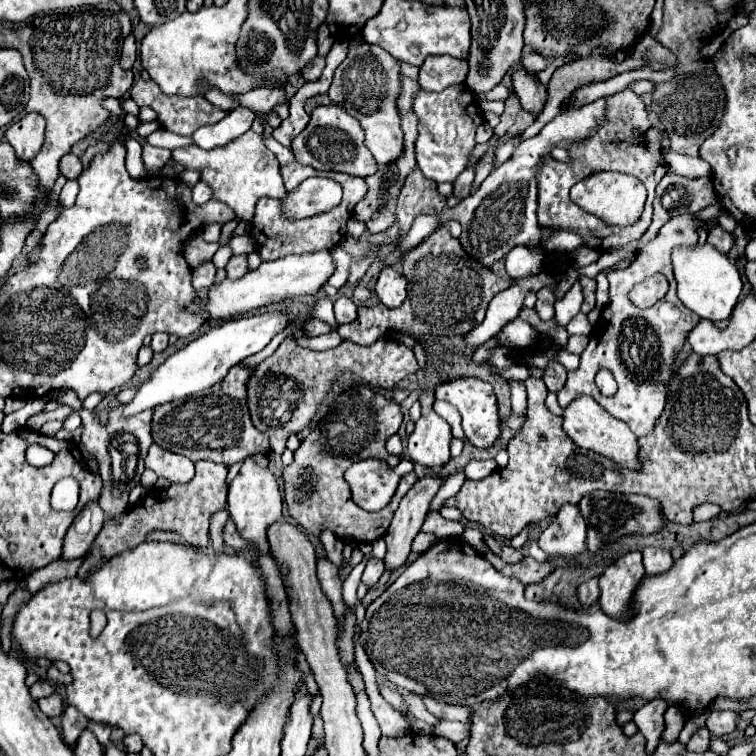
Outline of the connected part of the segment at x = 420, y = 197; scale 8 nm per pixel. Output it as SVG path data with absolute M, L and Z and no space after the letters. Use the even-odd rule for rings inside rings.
M414 171L406 177L396 215L398 215L398 225L400 225L400 237L408 233L412 227L416 215L420 213L440 213L446 207L446 197L436 191L436 181L428 181L420 171Z

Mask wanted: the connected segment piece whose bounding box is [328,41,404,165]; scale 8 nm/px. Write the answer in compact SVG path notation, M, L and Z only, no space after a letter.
M354 43L350 45L350 53L346 57L346 61L336 69L334 73L334 79L332 79L332 85L328 89L328 97L342 105L352 117L356 117L366 133L366 147L372 151L374 159L378 165L388 165L392 161L396 161L402 153L404 153L404 139L402 139L402 131L400 131L400 117L396 113L396 97L398 97L398 91L400 91L400 65L394 57L388 57L388 53L384 53L384 49L376 49L376 45L370 49L366 47L368 51L362 53L362 45L366 47L366 43Z

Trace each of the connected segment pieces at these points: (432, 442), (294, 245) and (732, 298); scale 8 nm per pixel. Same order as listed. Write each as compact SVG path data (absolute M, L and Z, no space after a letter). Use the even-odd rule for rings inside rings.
M434 389L420 393L422 415L414 433L408 437L408 457L424 467L444 467L450 461L450 425L432 409Z
M298 161L282 165L280 173L282 173L286 189L294 189L296 185L300 185L300 181L304 181L304 177L334 179L344 187L344 197L342 197L342 203L336 209L332 209L332 213L324 213L324 215L308 219L308 221L284 221L280 217L280 201L270 199L270 197L262 197L256 203L256 213L252 217L252 225L250 225L250 231L248 231L248 235L252 237L252 243L256 245L256 251L260 253L262 261L274 261L274 259L290 255L290 253L310 253L310 251L322 251L322 249L336 247L346 235L346 223L348 223L348 219L352 219L356 203L366 195L366 189L368 189L366 181L362 177L360 179L348 177L348 175L336 173L336 171L316 171L308 165L300 165Z
M704 243L696 247L676 247L672 253L672 261L674 261L674 275L678 279L678 299L702 319L708 321L728 319L742 291L740 275L736 267L730 263L728 255Z

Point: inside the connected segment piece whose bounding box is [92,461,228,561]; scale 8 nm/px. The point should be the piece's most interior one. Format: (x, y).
(186, 509)

